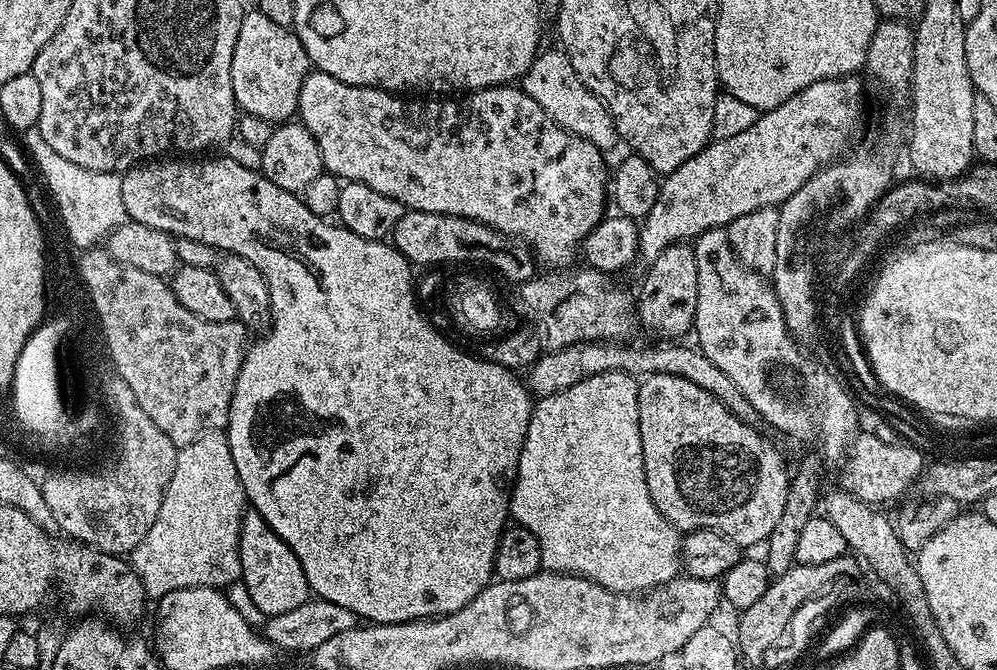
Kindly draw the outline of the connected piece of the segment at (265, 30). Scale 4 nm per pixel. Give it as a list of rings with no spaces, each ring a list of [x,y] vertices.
[[[259,10],[245,11],[242,26],[238,26],[238,42],[234,46],[234,58],[230,66],[236,107],[241,113],[258,114],[258,118],[266,118],[273,122],[284,122],[295,117],[300,106],[302,82],[308,77],[309,71],[308,55],[292,28],[277,26]]]

